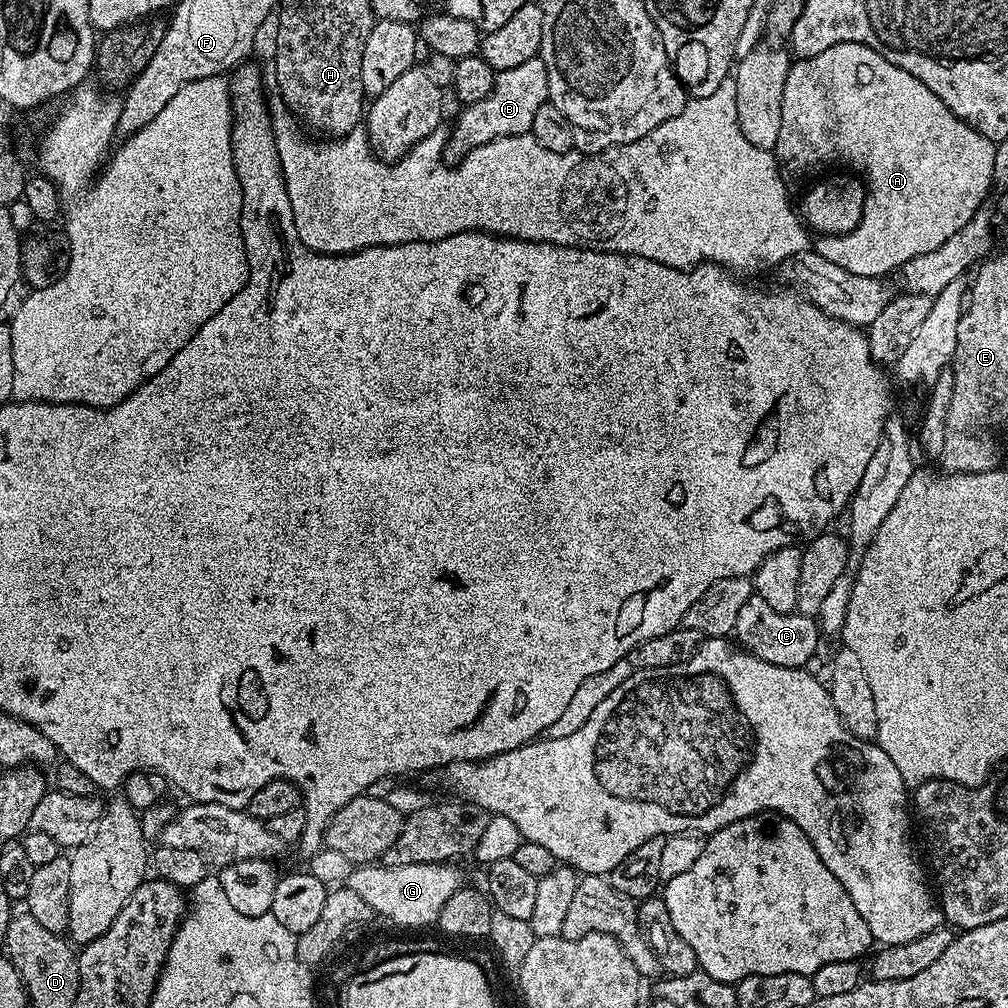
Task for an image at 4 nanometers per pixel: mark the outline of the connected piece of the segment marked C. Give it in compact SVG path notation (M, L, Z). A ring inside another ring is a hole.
M753 595L742 606L736 623L735 639L739 647L751 656L762 658L762 662L770 662L774 666L786 666L787 668L804 668L812 660L816 647L822 641L820 625L813 617L803 616L798 611L779 612L774 610L762 598Z

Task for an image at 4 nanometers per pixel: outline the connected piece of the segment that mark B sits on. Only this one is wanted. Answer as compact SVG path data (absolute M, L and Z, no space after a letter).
M538 58L496 73L494 90L490 90L482 102L465 104L459 109L460 117L448 132L447 155L452 158L462 157L470 150L500 136L529 135L534 126L534 114L538 114L538 106L546 103L549 103L546 66Z

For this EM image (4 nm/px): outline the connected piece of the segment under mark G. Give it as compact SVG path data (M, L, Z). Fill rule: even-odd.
M377 862L367 866L353 867L352 873L346 881L346 886L358 894L370 906L377 917L385 916L404 928L424 928L427 924L435 925L440 918L442 906L446 906L446 898L454 894L462 886L460 876L455 872L455 867L448 864L411 864L410 866L386 866Z

